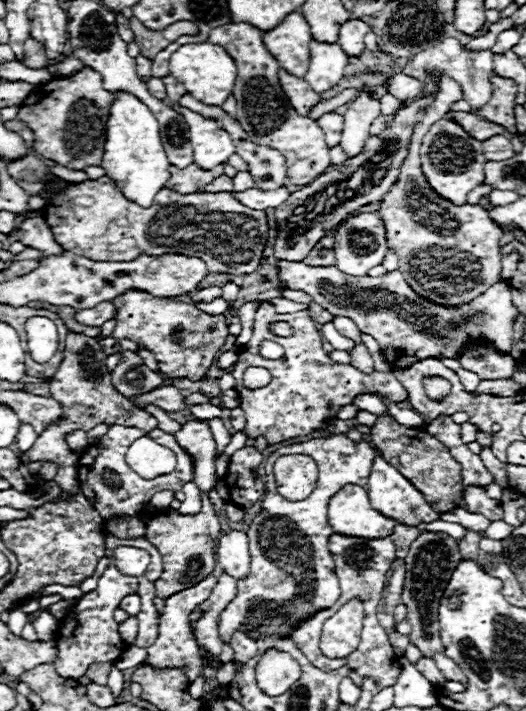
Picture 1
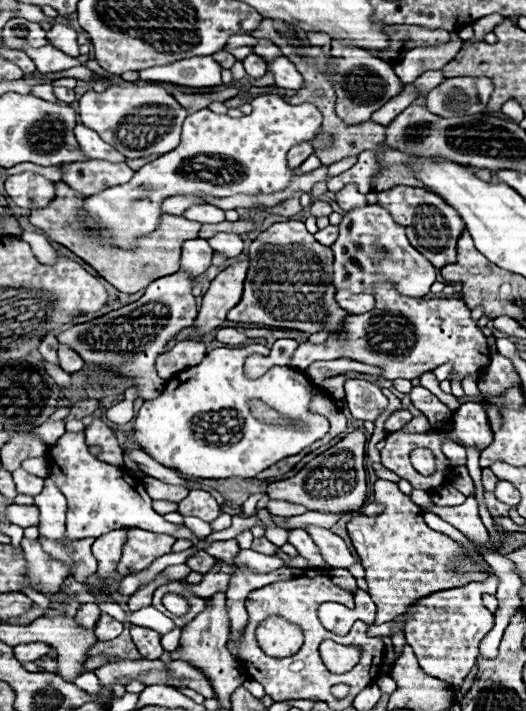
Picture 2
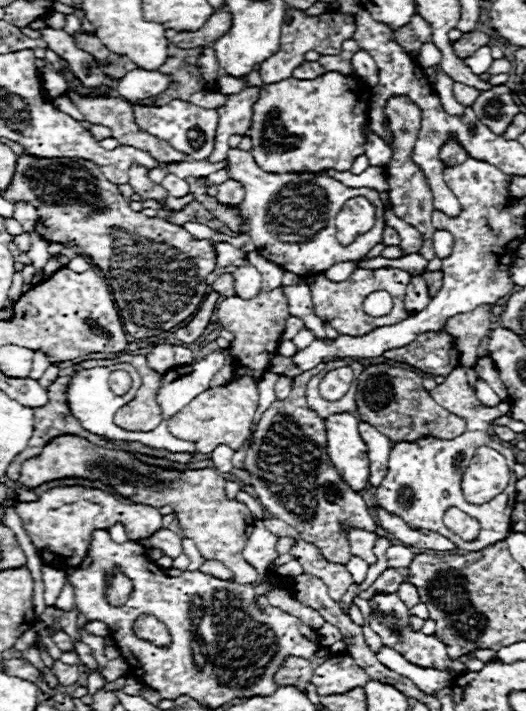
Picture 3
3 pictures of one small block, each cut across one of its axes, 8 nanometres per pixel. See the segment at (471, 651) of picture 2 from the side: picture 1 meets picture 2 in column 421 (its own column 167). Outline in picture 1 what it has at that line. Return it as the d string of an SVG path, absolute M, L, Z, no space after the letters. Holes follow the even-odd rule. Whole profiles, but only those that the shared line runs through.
M210 574L206 576L204 580L200 580L198 584L194 584L192 588L186 588L184 592L176 592L176 596L170 596L166 600L166 606L164 606L164 612L160 616L160 634L156 638L156 642L148 648L148 660L146 664L152 664L152 666L168 666L168 668L184 668L186 670L186 676L190 676L190 682L194 682L198 676L200 676L200 648L198 648L198 642L190 630L190 622L188 622L188 616L192 612L192 606L196 604L202 604L212 588L216 586L216 578Z

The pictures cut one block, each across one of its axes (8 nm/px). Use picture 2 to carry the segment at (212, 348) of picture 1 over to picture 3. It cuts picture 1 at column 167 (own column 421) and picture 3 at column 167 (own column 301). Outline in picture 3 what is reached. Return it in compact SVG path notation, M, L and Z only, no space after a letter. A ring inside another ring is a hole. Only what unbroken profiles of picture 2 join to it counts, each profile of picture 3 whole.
M158 344L150 352L146 352L148 366L156 370L158 374L168 372L168 368L174 368L174 348L172 344Z

